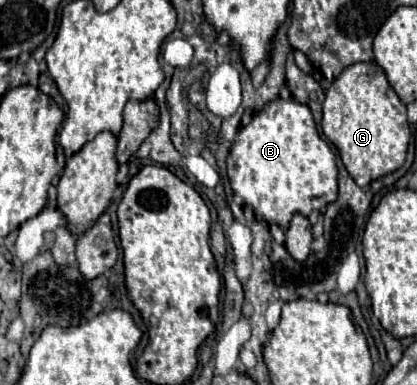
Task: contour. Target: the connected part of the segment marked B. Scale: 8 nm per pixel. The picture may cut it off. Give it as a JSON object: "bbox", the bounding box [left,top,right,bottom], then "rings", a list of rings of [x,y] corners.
{"bbox":[227,99,337,231],"rings":[[[275,99],[267,103],[259,113],[253,115],[251,123],[237,133],[237,141],[227,157],[227,177],[235,195],[239,195],[247,207],[253,209],[255,217],[265,223],[275,223],[287,231],[293,215],[309,217],[311,211],[323,213],[329,203],[337,199],[337,165],[329,145],[319,137],[313,115],[307,105],[293,99]]]}

